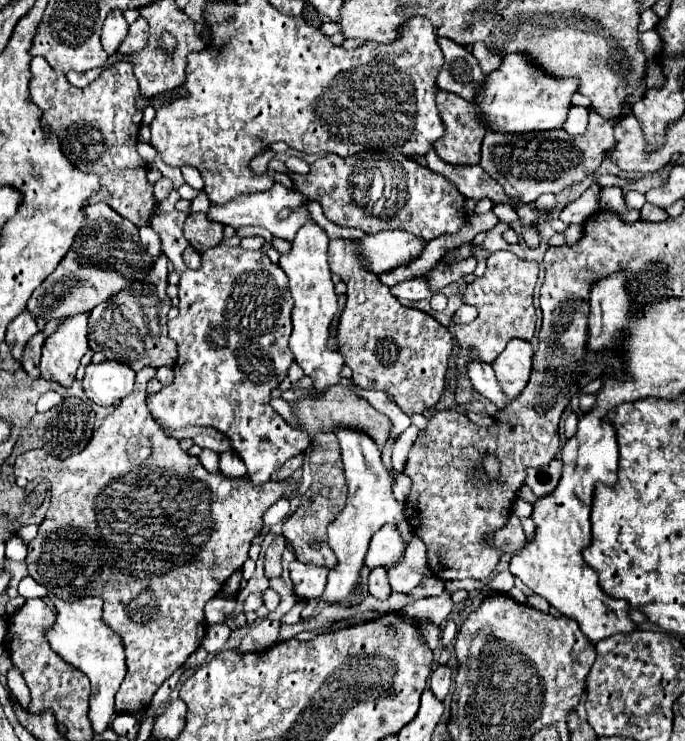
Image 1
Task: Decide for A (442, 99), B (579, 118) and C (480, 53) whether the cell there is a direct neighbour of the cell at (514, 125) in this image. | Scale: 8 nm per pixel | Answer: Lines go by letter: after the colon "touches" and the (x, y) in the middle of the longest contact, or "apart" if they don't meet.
A: touches (476, 110)
B: touches (566, 117)
C: touches (496, 68)

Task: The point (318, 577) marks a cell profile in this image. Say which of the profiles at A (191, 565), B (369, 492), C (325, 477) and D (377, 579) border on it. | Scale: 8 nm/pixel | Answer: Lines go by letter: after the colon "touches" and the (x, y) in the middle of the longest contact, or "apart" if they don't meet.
A: apart
B: touches (325, 584)
C: touches (312, 564)
D: apart

